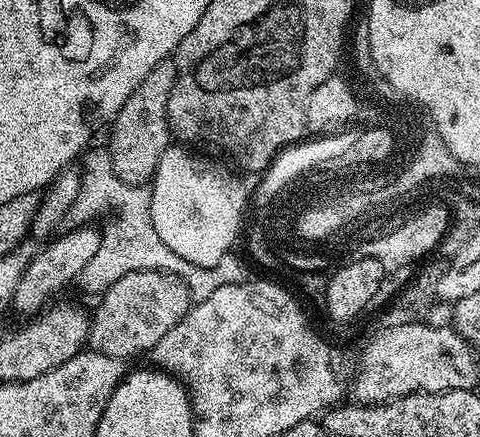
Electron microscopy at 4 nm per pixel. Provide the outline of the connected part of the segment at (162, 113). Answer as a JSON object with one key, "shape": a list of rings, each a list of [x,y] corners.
{"shape":[[[169,57],[158,61],[142,80],[142,85],[130,93],[126,105],[110,124],[106,149],[110,153],[110,165],[123,183],[144,185],[156,174],[156,166],[162,153],[170,145],[168,130],[168,102],[176,80],[176,60]]]}

